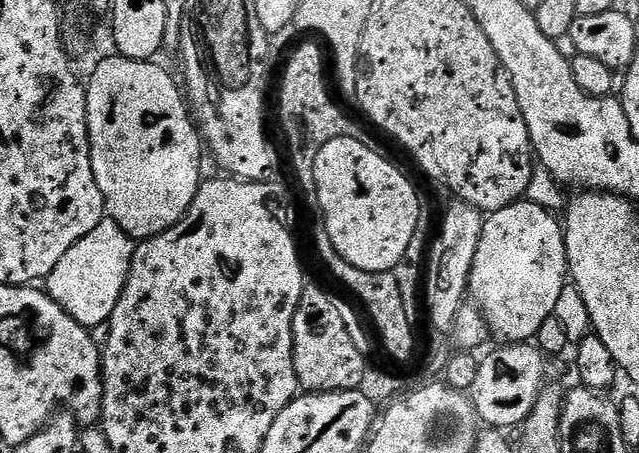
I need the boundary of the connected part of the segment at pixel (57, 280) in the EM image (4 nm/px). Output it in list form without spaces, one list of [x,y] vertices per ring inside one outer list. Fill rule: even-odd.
[[[106,218],[92,232],[87,232],[59,264],[44,279],[44,289],[81,326],[104,327],[119,304],[119,296],[129,279],[129,269],[135,249],[134,239],[130,238],[112,218]]]

